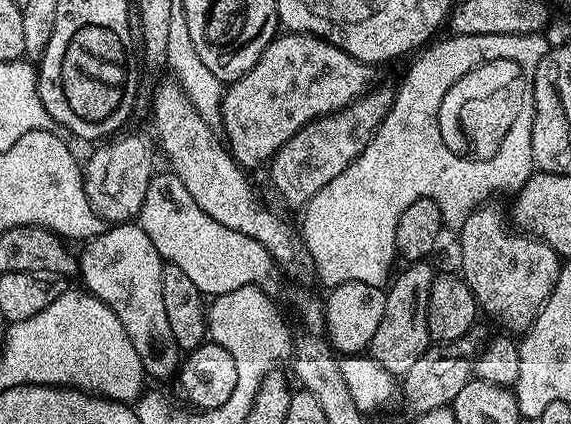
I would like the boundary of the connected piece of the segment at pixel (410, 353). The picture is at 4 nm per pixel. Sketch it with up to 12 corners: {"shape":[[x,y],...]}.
{"shape":[[428,261],[391,280],[370,355],[397,377],[433,342]]}

